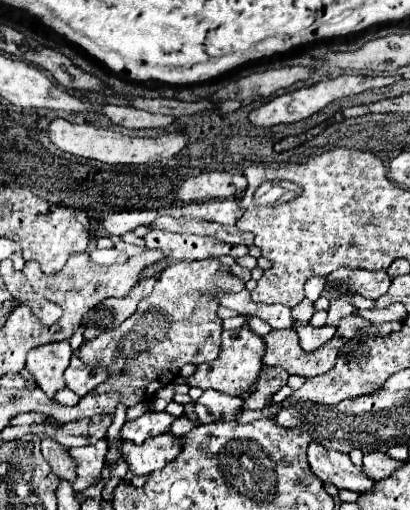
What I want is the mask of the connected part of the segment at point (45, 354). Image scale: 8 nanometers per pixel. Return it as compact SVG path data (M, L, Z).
M54 342L48 346L36 346L26 356L26 368L36 378L38 386L54 398L58 390L66 386L64 370L70 364L72 348L68 342Z

